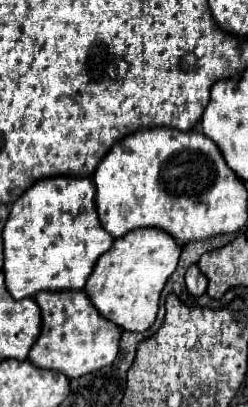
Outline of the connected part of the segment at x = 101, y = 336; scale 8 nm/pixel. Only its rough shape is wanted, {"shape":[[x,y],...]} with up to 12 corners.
{"shape":[[85,290],[39,292],[29,362],[79,378],[113,364],[123,330]]}

